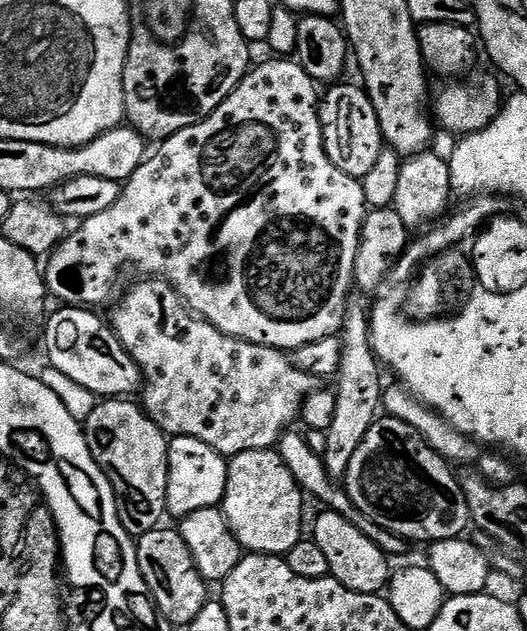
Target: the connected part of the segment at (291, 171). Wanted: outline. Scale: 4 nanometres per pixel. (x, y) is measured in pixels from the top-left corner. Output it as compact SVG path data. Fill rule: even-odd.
M268 57L265 63L251 68L234 90L214 109L214 113L206 116L201 123L190 125L170 138L163 140L156 152L149 154L140 168L123 184L118 201L110 205L110 209L98 213L98 217L90 217L79 224L80 227L64 236L63 241L47 256L46 266L42 274L48 284L48 294L64 305L85 309L100 309L100 306L115 293L116 287L112 279L116 279L124 271L124 263L133 267L144 277L159 277L173 287L177 295L184 300L189 311L199 318L205 319L222 333L235 339L241 339L263 347L277 347L279 351L291 353L297 347L310 345L314 341L322 341L326 337L336 335L344 325L344 314L350 302L348 294L354 291L354 265L358 257L360 230L364 224L364 216L370 208L366 201L364 184L359 179L350 177L330 161L324 144L324 134L320 124L320 108L318 106L318 84L311 79L292 57Z

